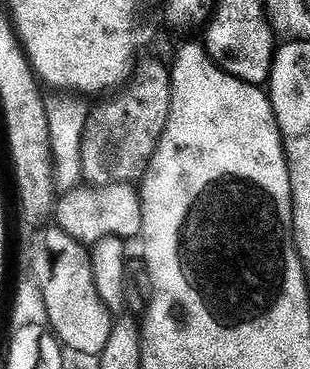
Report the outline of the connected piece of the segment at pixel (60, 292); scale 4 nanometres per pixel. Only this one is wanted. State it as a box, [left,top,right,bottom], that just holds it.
[41,227,114,343]

